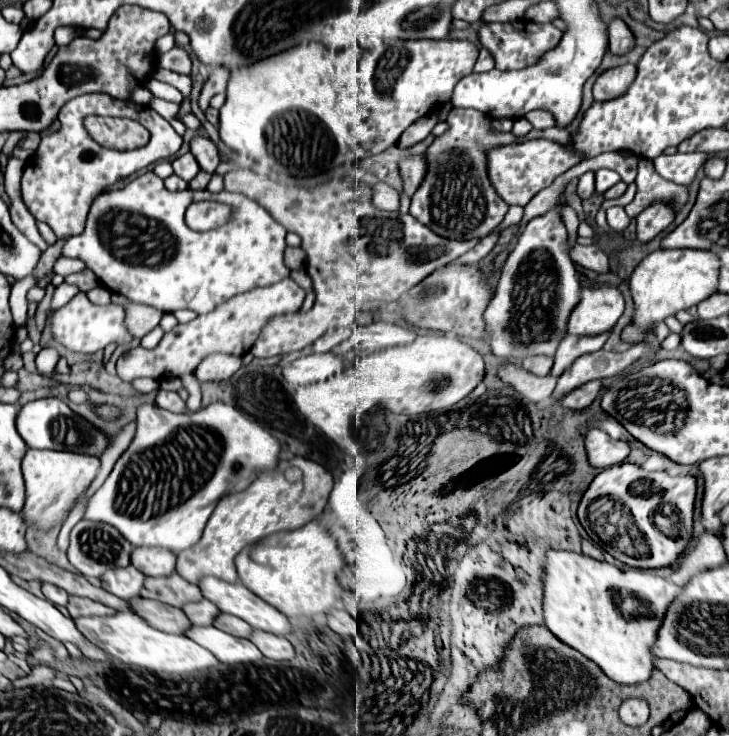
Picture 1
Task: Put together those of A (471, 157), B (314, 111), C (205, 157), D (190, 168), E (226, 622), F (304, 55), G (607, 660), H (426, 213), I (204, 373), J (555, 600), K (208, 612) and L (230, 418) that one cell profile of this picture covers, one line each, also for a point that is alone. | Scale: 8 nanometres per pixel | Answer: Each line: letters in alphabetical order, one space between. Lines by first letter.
A H
B F
C
D
E
G J
I
K
L

